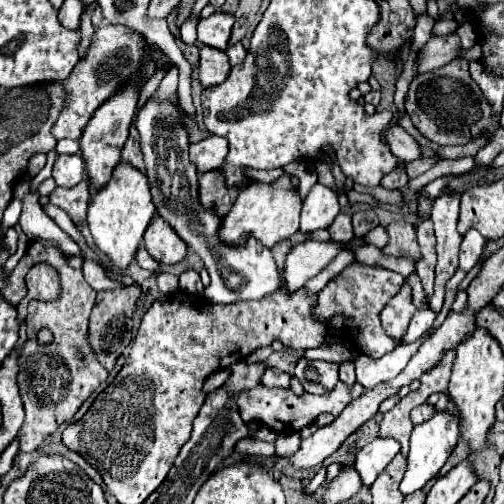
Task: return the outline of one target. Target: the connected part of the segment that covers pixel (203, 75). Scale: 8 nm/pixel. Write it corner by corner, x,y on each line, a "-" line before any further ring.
200,46
200,84
204,88
222,84
228,72
230,64
226,60
226,52
210,46

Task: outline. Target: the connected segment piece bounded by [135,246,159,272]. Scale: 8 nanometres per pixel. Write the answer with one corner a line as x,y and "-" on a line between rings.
143,246
138,249
135,259
137,260
138,264
140,264
140,266
148,268
150,272
154,272
154,268
159,268
159,263
154,260
150,254
148,254
147,250

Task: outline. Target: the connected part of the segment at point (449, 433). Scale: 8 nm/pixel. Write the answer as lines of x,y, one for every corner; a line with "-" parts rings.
436,412
434,418
430,418
428,422
414,426
412,436
410,436
410,450
408,450
408,458
406,458
408,464
406,464
404,478
400,482
400,492
406,496
416,490
422,490
426,486
426,482
432,480
438,474
438,470
444,466
444,462
452,454
456,442
458,442
458,420
454,420
454,416
448,412

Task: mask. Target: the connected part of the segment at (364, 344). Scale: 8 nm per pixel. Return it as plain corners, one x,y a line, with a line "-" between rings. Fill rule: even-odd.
354,262
340,276
336,276
334,280
330,280
324,286
324,290
322,290
324,294
318,294
314,318
318,322
330,322
334,316
340,314
346,320
346,328
350,328
350,332
354,334
354,336
350,336
350,340
354,342
358,352
362,352
370,358
380,358
386,352
392,352
396,346
396,342
390,336
386,336
386,332
380,324
380,312
388,304
388,300
400,290
402,282
404,282
402,274
396,274
396,272
380,266
-
338,288
342,294
338,294

